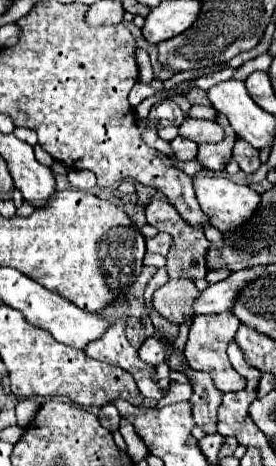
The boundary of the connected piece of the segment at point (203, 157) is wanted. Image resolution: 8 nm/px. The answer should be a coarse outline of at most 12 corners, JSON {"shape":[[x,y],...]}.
{"shape":[[226,117],[216,121],[226,133],[218,143],[198,145],[196,157],[210,171],[230,163],[238,139]]}

